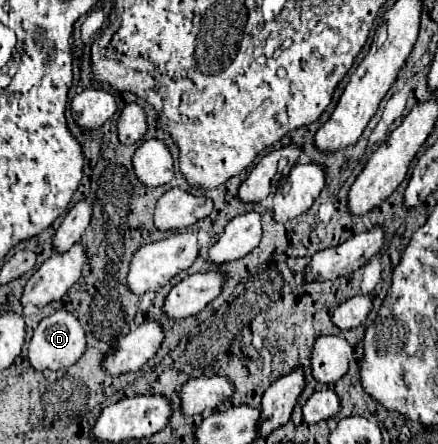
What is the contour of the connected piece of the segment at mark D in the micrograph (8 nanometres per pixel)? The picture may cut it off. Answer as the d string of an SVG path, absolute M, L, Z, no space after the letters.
M60 309L60 311L54 311L50 317L42 319L40 325L34 329L34 335L28 347L28 359L30 359L30 365L38 371L44 371L44 369L56 371L56 369L66 369L74 365L84 351L86 351L86 333L82 323L70 311Z

